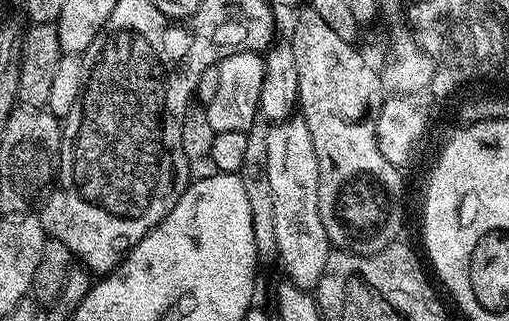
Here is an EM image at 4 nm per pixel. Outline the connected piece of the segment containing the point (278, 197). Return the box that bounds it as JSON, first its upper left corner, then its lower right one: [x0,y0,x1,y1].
[267,116,331,291]

